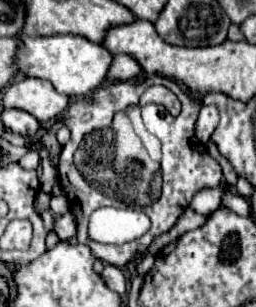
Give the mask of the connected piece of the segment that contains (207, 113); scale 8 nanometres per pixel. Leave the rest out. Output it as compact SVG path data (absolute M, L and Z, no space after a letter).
M203 105L201 111L199 111L199 119L195 123L195 135L197 139L205 145L211 137L211 133L215 131L219 123L219 113L217 113L217 107L215 105Z

